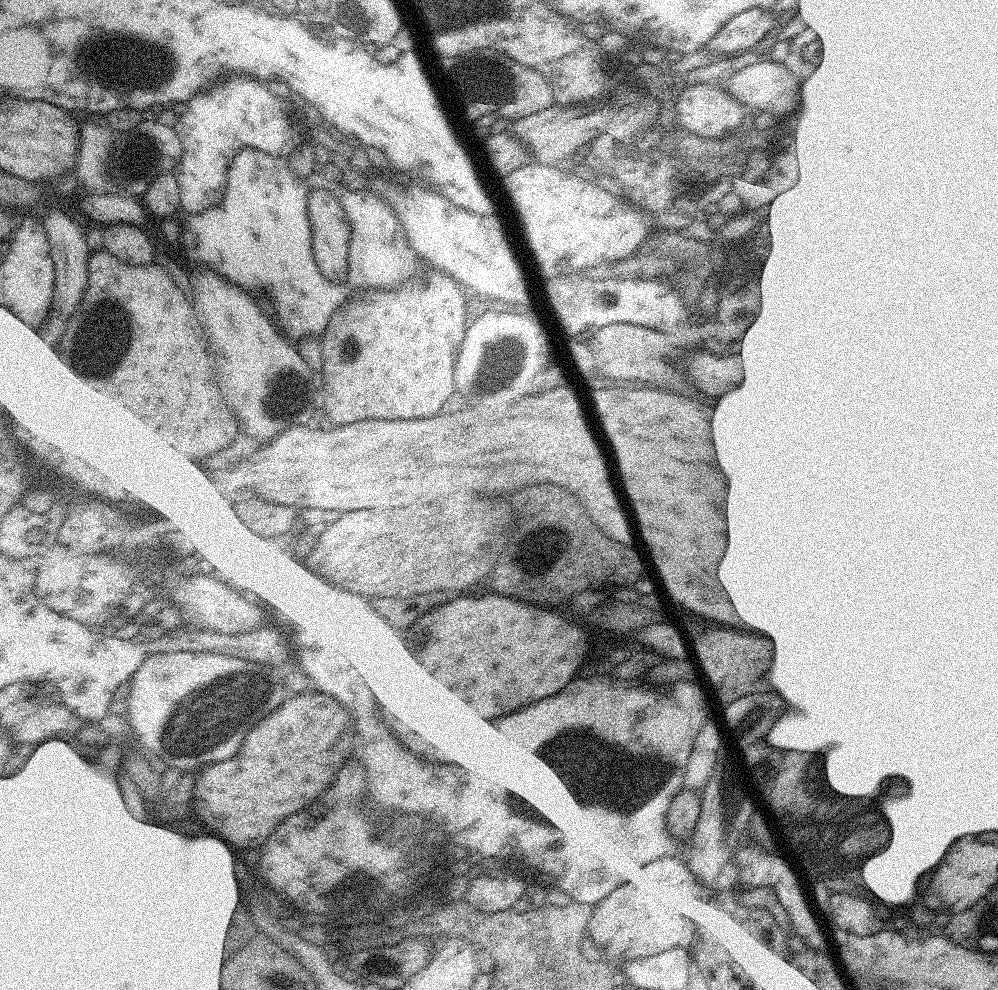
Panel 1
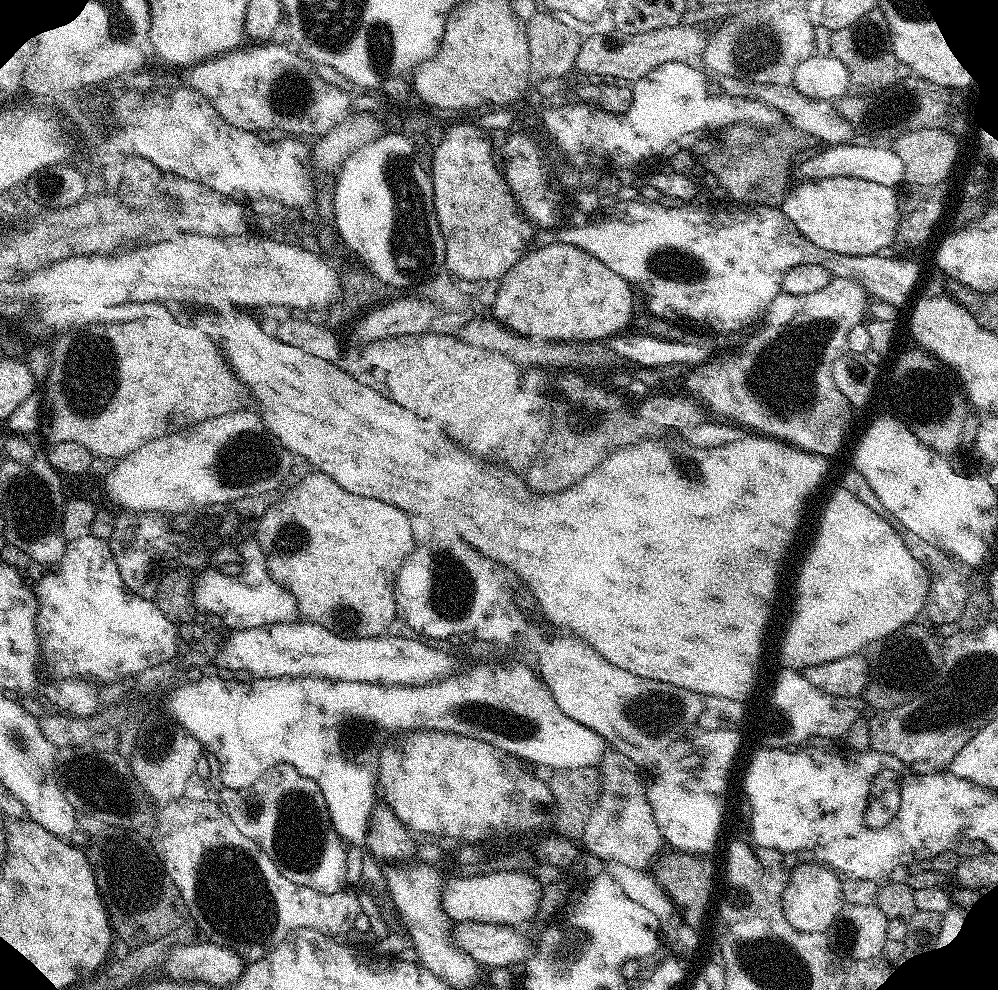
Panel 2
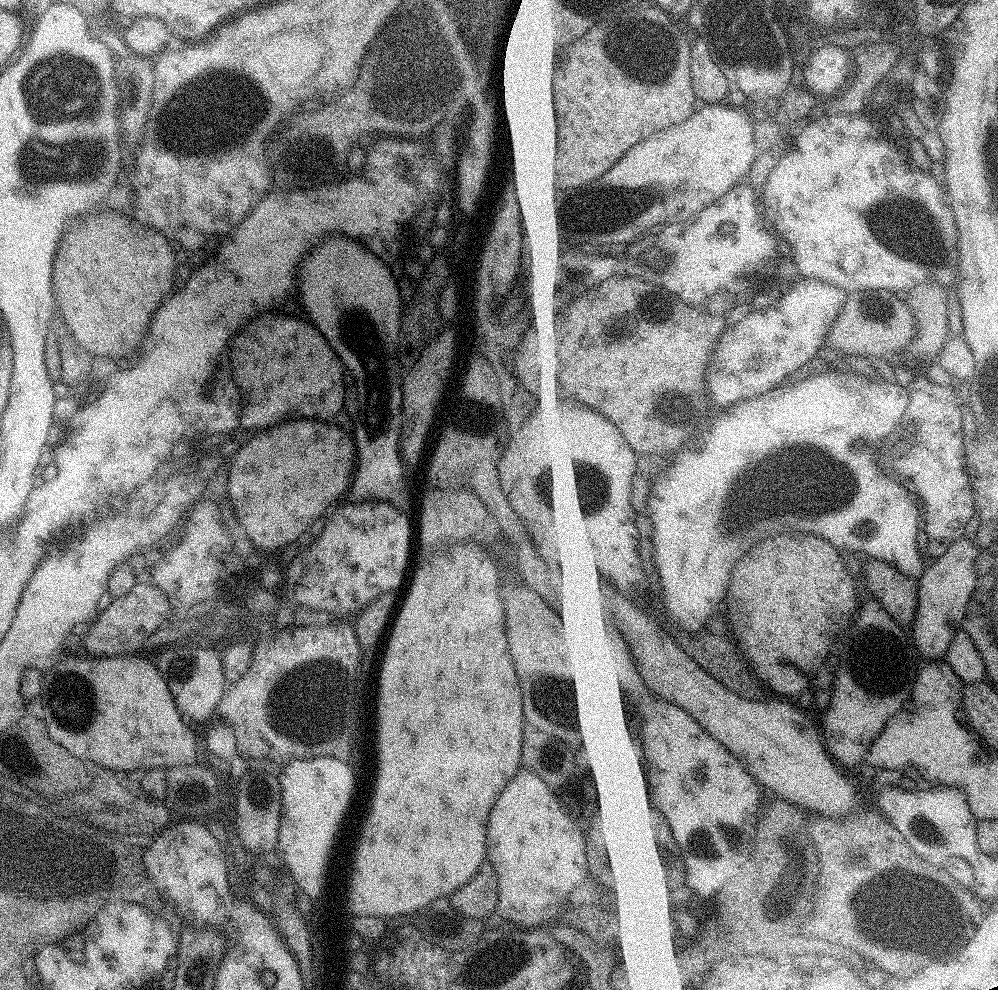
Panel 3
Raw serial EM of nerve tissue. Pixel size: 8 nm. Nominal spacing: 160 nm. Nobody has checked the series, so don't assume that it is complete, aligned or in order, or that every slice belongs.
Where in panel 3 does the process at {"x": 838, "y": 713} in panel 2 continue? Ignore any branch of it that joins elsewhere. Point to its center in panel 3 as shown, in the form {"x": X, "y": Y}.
{"x": 534, "y": 845}

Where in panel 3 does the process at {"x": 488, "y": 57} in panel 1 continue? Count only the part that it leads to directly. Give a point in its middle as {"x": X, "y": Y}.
{"x": 933, "y": 467}

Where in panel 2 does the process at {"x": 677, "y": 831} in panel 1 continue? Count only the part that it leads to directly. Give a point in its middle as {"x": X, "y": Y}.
{"x": 807, "y": 279}

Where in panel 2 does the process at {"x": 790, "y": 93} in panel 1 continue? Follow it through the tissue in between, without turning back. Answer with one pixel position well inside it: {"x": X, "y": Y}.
{"x": 495, "y": 945}

